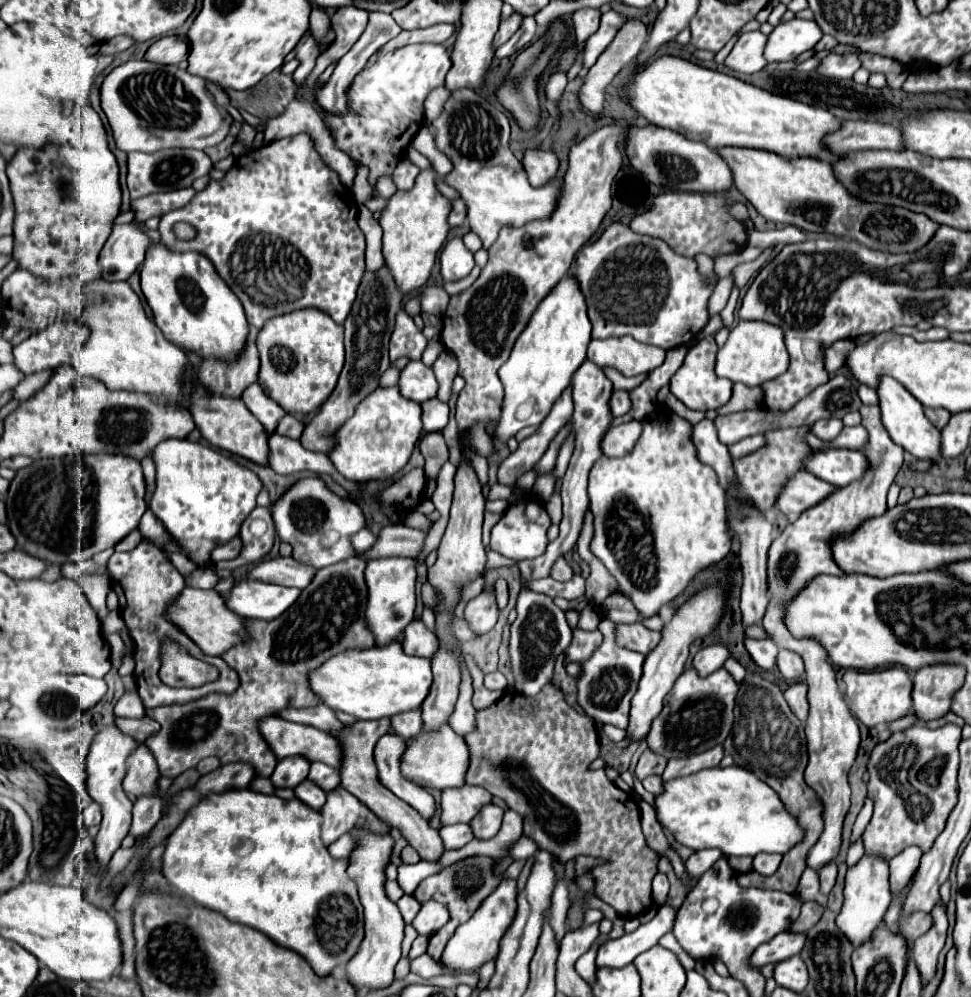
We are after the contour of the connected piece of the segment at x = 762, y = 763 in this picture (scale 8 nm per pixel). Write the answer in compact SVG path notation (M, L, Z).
M748 673L744 681L738 687L736 695L736 717L730 735L722 743L724 753L734 757L734 763L738 767L744 767L752 773L758 775L764 783L768 783L774 791L778 791L780 799L800 819L800 825L804 827L806 835L804 841L798 843L788 855L784 855L778 871L770 877L764 877L756 871L738 875L740 877L740 887L758 887L758 889L772 889L772 891L784 891L794 895L800 875L806 869L806 855L810 847L818 841L824 821L822 821L822 811L824 805L816 791L804 783L804 769L808 763L808 751L806 751L806 735L804 735L804 725L796 715L790 711L786 699L782 697L782 691L778 685L762 679L758 673Z

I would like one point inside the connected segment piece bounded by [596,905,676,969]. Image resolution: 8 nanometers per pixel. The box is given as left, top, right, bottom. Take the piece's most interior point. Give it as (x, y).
(621, 952)

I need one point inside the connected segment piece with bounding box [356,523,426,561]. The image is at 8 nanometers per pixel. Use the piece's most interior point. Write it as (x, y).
(397, 539)

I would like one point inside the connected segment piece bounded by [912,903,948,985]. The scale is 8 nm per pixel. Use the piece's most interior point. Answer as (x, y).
(926, 949)

